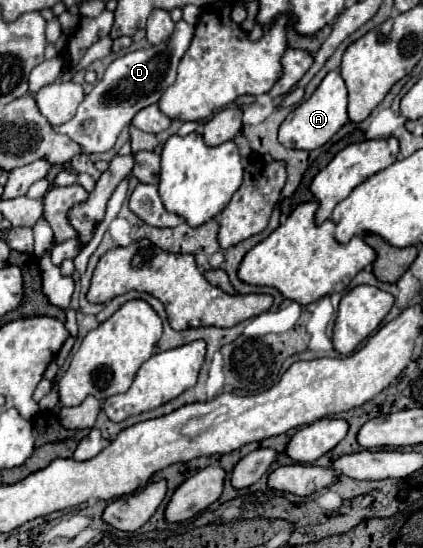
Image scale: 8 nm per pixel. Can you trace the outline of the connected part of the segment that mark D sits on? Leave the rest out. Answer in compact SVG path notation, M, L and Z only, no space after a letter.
M180 20L180 22L176 22L174 32L168 40L116 58L104 72L102 80L96 82L94 90L88 96L84 96L82 104L78 106L76 116L72 120L64 122L62 126L58 126L56 130L60 134L70 136L74 142L78 142L82 146L84 154L110 150L114 146L118 134L122 132L124 126L130 124L134 114L138 110L158 102L162 92L170 84L174 84L178 64L180 64L182 56L186 54L186 48L190 46L192 38L194 38L194 26Z

